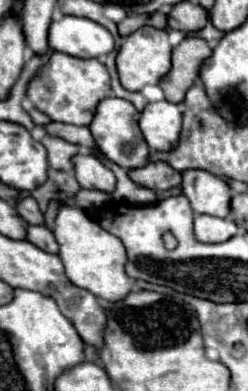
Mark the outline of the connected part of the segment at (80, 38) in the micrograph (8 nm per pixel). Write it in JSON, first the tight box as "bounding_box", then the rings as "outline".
{"bounding_box":[48,16,114,58],"outline":[[[56,16],[48,40],[54,50],[74,58],[100,58],[114,50],[114,38],[102,24],[78,16]]]}

